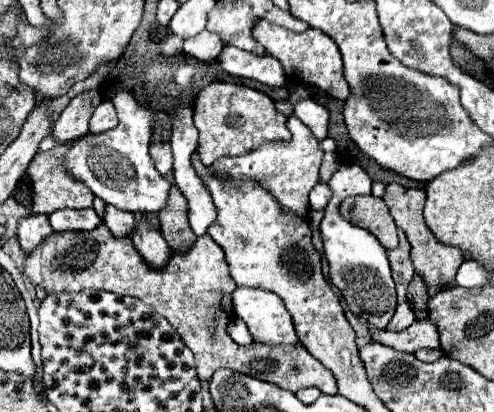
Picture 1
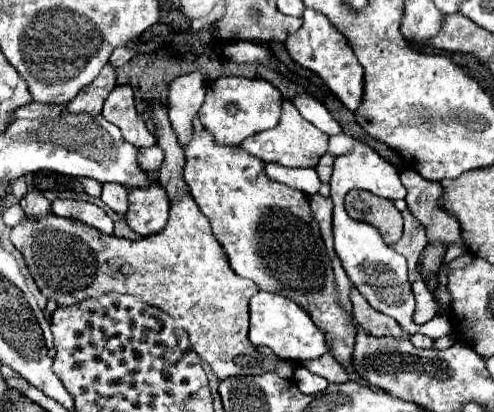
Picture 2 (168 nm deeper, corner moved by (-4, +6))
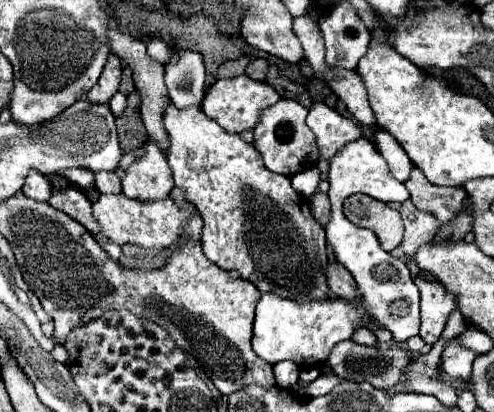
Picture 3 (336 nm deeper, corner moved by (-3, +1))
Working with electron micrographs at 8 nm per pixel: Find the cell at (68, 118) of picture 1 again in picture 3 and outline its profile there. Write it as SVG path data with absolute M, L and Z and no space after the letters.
M110 55L104 71L98 79L98 83L92 87L90 93L86 93L86 99L92 103L108 103L110 97L118 91L120 85L120 73L122 73L122 63L118 55Z

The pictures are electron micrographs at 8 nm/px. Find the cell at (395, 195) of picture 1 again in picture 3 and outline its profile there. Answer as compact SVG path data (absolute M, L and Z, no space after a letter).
M418 167L412 169L412 173L404 185L410 191L412 203L416 207L420 207L422 211L436 215L440 223L448 223L464 209L466 191L462 187L432 185Z

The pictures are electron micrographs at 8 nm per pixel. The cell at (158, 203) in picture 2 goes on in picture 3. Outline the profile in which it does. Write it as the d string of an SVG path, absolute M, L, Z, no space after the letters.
M148 141L144 155L122 171L122 191L132 199L162 199L172 187L170 165L156 141Z

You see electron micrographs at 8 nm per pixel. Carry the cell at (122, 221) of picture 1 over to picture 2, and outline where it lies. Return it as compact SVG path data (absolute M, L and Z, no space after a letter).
M107 184L103 186L103 194L101 200L105 202L105 206L109 206L113 212L125 216L127 208L129 208L129 200L127 200L127 190L123 186L115 186L115 184Z

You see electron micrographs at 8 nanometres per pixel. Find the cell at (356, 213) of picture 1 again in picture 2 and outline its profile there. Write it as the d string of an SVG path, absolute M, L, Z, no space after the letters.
M351 190L345 196L345 210L353 220L375 226L387 244L395 244L403 234L403 218L387 198L365 190Z

